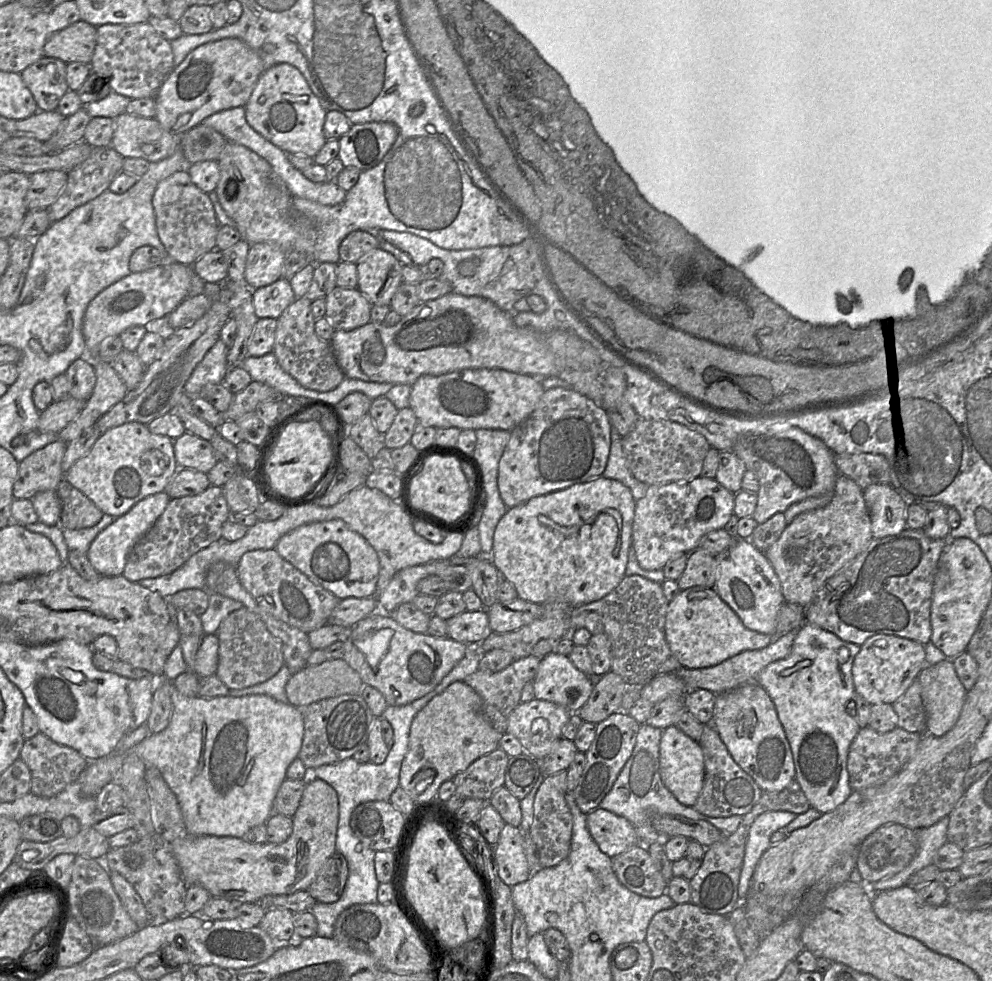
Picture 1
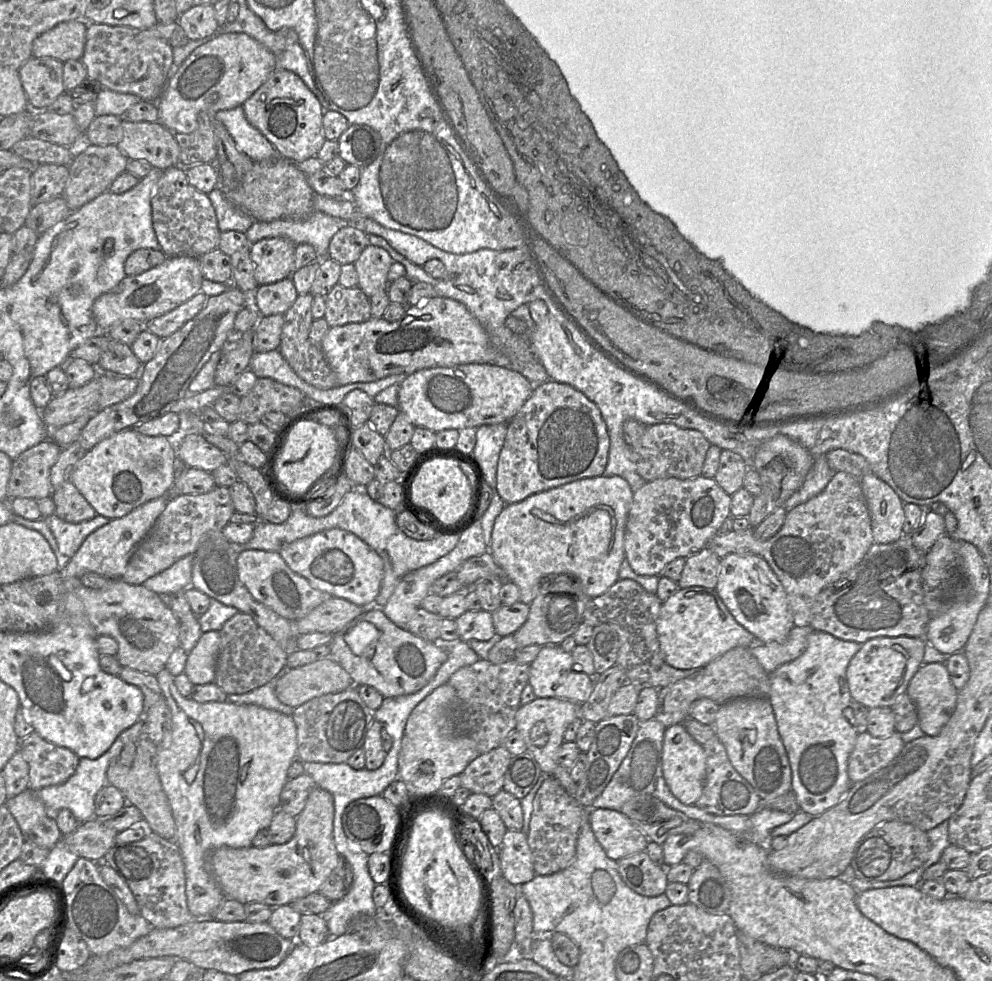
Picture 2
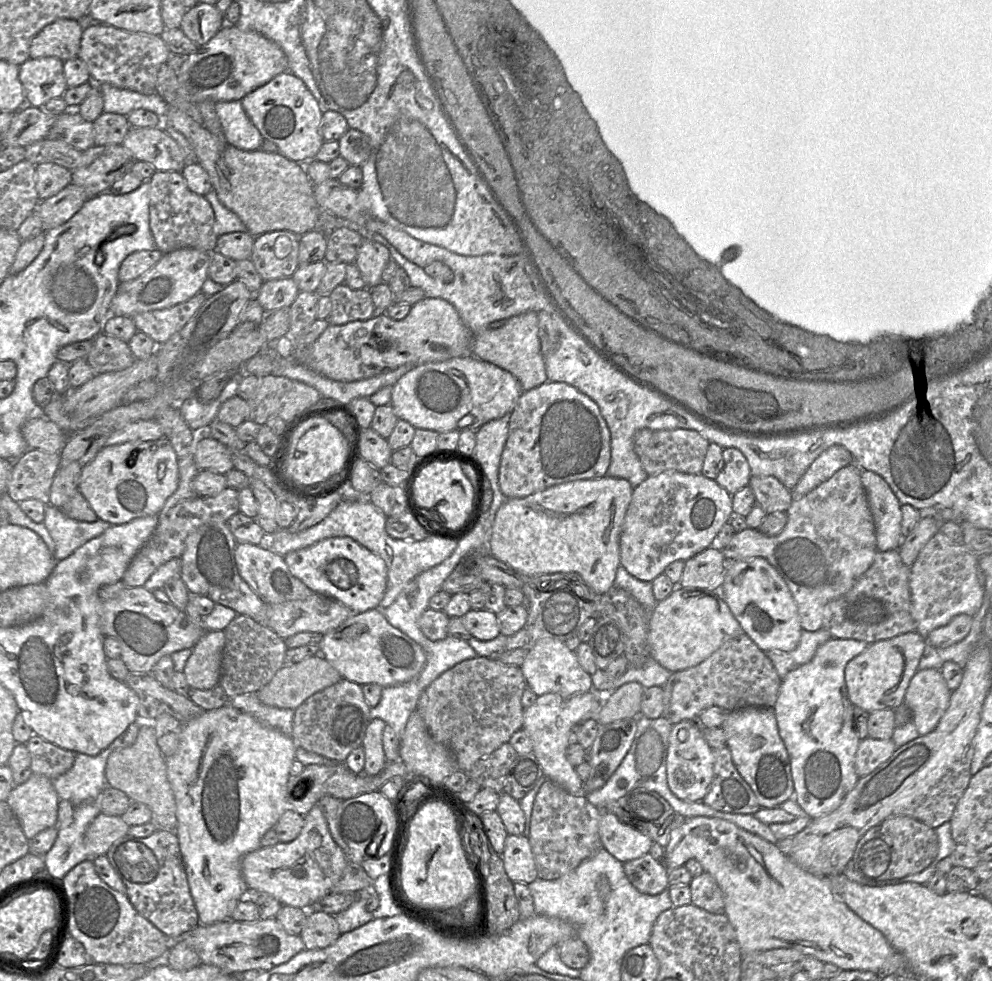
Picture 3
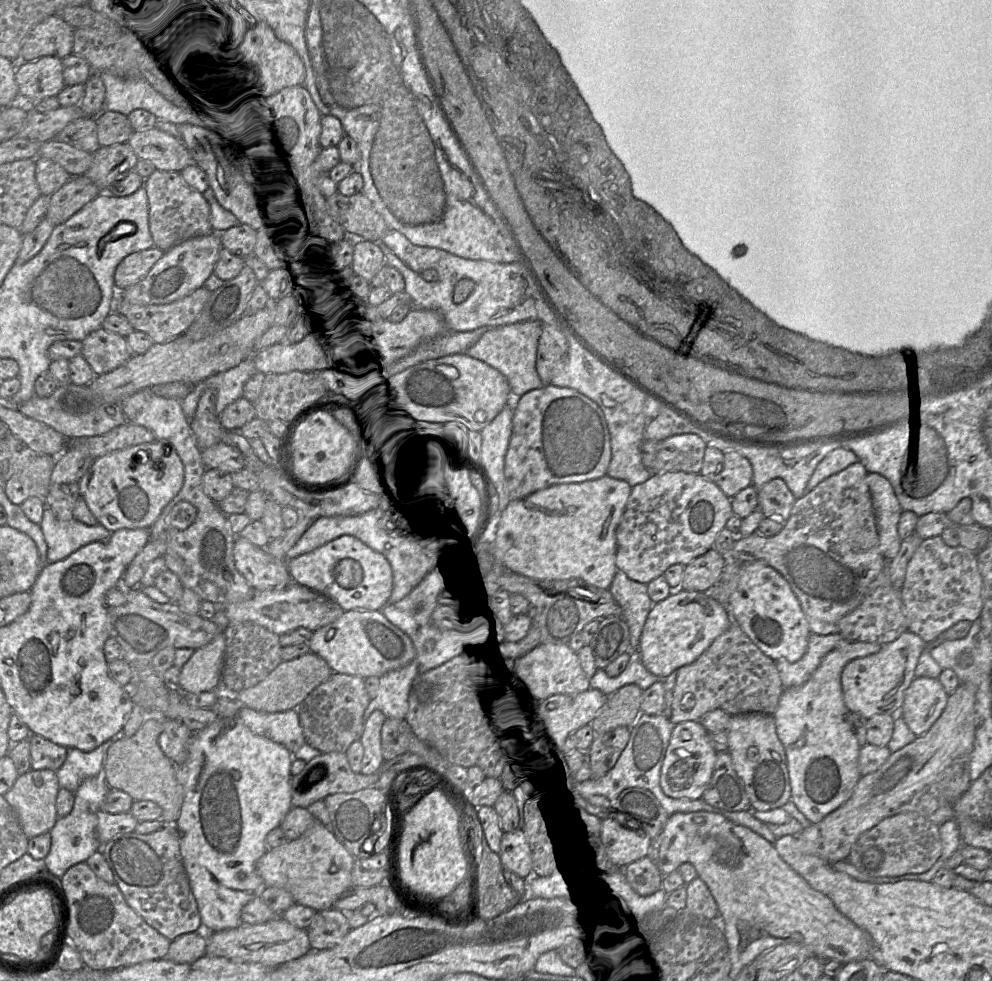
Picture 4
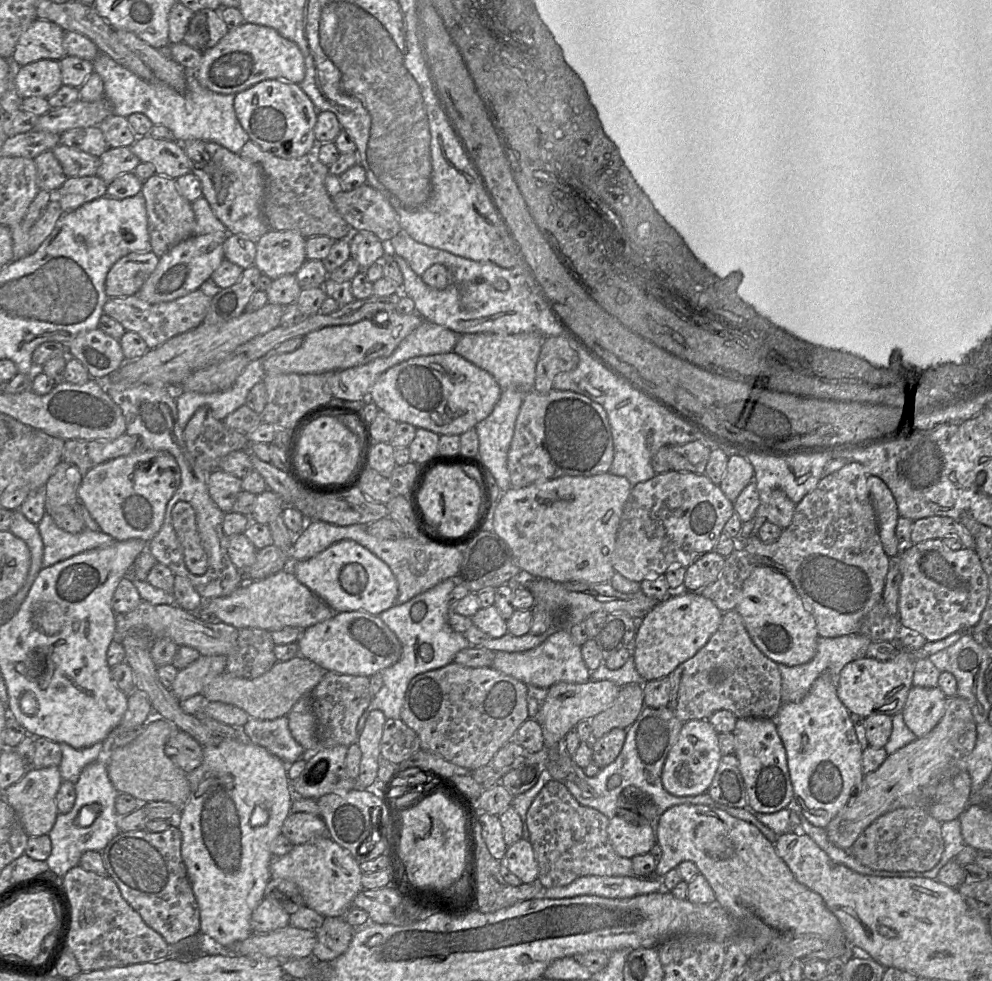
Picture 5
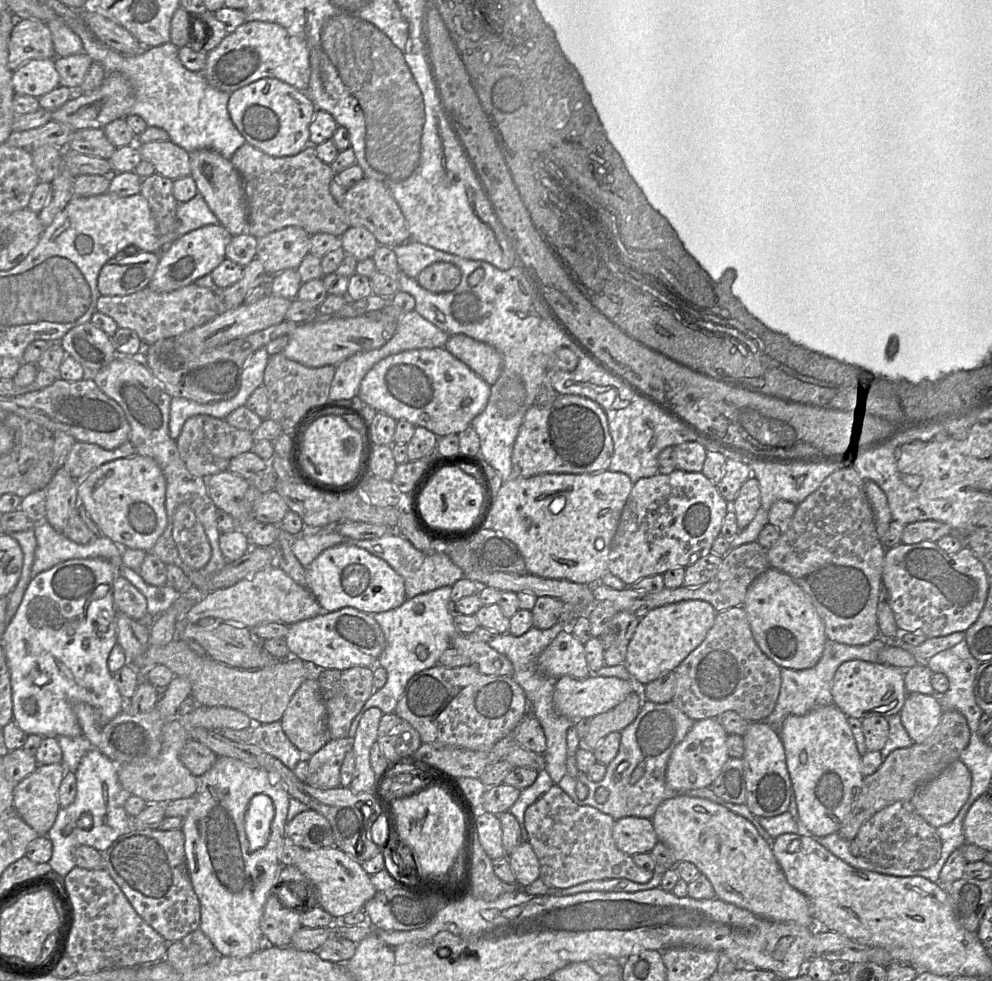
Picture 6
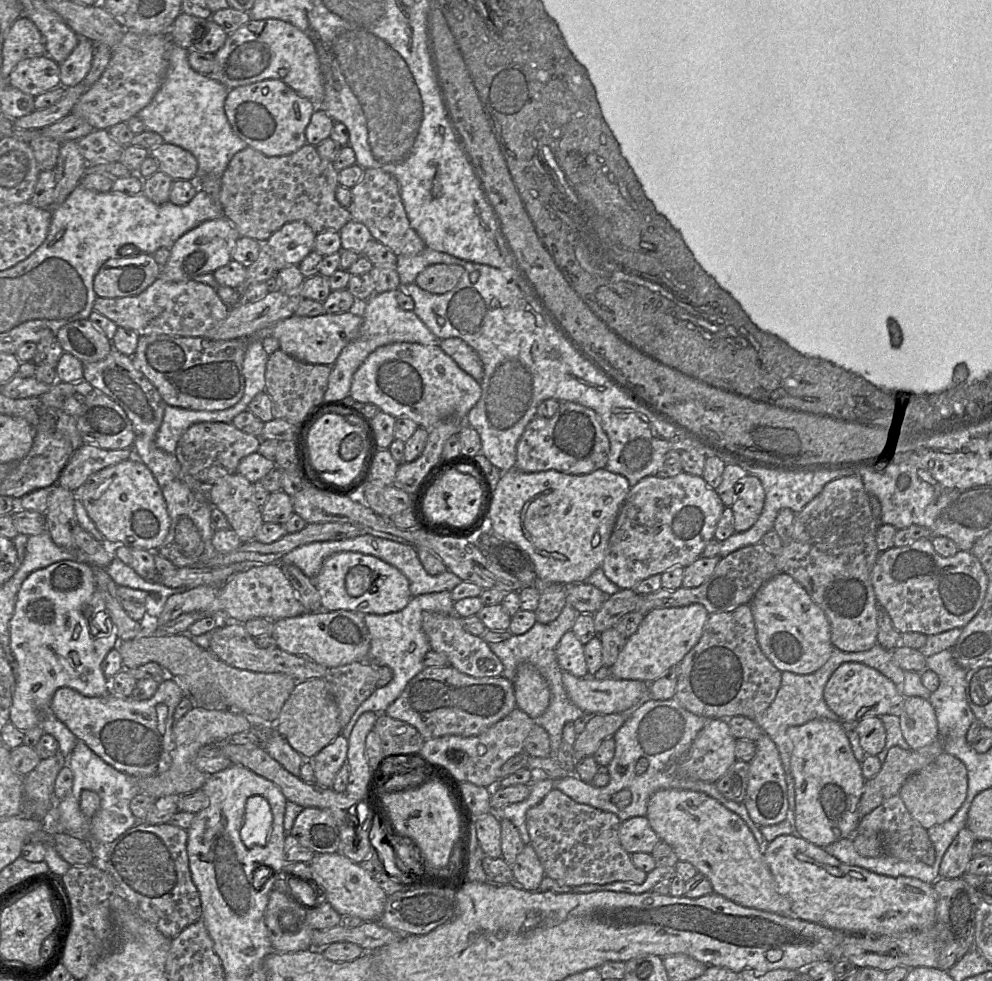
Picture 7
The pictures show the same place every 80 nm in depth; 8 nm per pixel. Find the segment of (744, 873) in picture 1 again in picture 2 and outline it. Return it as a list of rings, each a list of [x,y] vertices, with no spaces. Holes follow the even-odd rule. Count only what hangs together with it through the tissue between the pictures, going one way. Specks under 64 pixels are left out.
[[[759,808],[751,816],[751,829],[749,841],[759,847],[770,851],[772,842],[772,830],[787,822],[790,822],[794,814],[768,808]]]

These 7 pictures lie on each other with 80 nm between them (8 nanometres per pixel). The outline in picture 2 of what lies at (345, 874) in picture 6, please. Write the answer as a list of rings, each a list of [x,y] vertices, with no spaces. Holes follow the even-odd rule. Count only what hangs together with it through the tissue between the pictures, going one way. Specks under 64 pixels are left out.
[[[315,787],[309,793],[304,809],[296,817],[295,834],[287,843],[245,848],[222,846],[214,850],[211,854],[213,873],[224,896],[237,900],[242,904],[259,902],[271,908],[276,908],[289,905],[296,899],[317,892],[321,884],[338,864],[340,856],[333,842],[333,818],[334,804],[332,794],[324,789]]]

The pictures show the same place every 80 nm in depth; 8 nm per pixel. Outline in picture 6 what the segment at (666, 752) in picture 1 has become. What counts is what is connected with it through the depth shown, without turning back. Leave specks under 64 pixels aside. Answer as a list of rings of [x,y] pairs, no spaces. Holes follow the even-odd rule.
[[[716,718],[696,720],[683,739],[673,749],[667,763],[665,781],[676,791],[709,787],[730,758],[727,750],[727,732]]]

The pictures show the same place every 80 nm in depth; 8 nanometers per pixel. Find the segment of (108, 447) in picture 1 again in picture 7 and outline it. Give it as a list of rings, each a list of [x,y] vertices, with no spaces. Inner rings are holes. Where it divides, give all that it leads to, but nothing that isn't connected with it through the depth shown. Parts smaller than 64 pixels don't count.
[[[136,457],[93,473],[74,493],[110,545],[155,552],[168,534],[170,516],[162,491],[149,468]]]

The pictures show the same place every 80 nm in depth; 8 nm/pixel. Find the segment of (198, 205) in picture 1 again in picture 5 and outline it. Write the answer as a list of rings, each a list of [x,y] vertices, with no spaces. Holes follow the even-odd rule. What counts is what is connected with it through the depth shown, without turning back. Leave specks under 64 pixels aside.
[[[153,174],[143,181],[141,195],[145,199],[151,251],[158,257],[168,252],[181,241],[194,235],[195,215],[192,202],[179,191],[173,178]]]

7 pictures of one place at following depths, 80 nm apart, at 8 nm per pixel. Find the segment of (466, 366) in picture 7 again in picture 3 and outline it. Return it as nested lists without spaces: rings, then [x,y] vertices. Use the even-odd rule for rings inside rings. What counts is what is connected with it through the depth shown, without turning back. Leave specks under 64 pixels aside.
[[[525,312],[506,321],[491,323],[489,328],[474,335],[471,354],[510,372],[524,392],[548,381],[538,337],[537,312]]]

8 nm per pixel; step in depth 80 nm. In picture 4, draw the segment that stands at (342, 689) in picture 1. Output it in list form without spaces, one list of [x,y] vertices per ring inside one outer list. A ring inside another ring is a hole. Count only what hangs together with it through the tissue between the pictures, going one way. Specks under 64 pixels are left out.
[[[310,652],[290,661],[282,661],[264,680],[253,687],[239,692],[224,692],[219,685],[219,697],[211,709],[219,718],[237,717],[241,706],[263,713],[296,710],[310,692],[325,682],[332,673],[325,660]]]

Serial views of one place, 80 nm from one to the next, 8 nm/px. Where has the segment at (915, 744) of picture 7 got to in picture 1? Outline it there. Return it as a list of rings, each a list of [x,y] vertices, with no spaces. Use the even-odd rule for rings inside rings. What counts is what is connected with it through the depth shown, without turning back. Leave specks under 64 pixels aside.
[[[953,659],[926,665],[917,680],[926,712],[926,731],[940,737],[957,722],[967,690],[957,676]]]

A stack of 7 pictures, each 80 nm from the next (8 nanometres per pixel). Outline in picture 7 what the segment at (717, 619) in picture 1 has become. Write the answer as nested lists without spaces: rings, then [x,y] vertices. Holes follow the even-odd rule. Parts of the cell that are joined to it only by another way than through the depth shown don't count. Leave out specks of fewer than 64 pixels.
[[[699,603],[681,607],[655,608],[649,611],[637,631],[627,639],[615,663],[610,667],[603,665],[593,677],[600,680],[615,678],[653,682],[666,670],[679,664],[698,643],[708,617],[709,613]]]

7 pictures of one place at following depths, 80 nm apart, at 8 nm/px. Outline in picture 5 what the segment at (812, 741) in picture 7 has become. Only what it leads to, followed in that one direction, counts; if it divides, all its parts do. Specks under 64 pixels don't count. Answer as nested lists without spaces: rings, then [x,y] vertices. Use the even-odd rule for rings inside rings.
[[[823,673],[798,703],[782,703],[774,721],[787,756],[793,798],[815,827],[826,828],[862,782],[862,747],[850,712],[837,696],[836,683]]]

